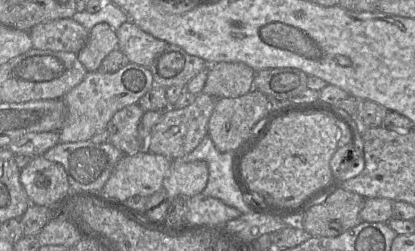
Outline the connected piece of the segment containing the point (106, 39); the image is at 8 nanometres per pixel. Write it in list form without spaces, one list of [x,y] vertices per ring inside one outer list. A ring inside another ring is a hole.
[[[99,23],[89,31],[88,41],[77,56],[88,72],[94,72],[99,70],[104,58],[116,48],[117,32],[107,23]]]

